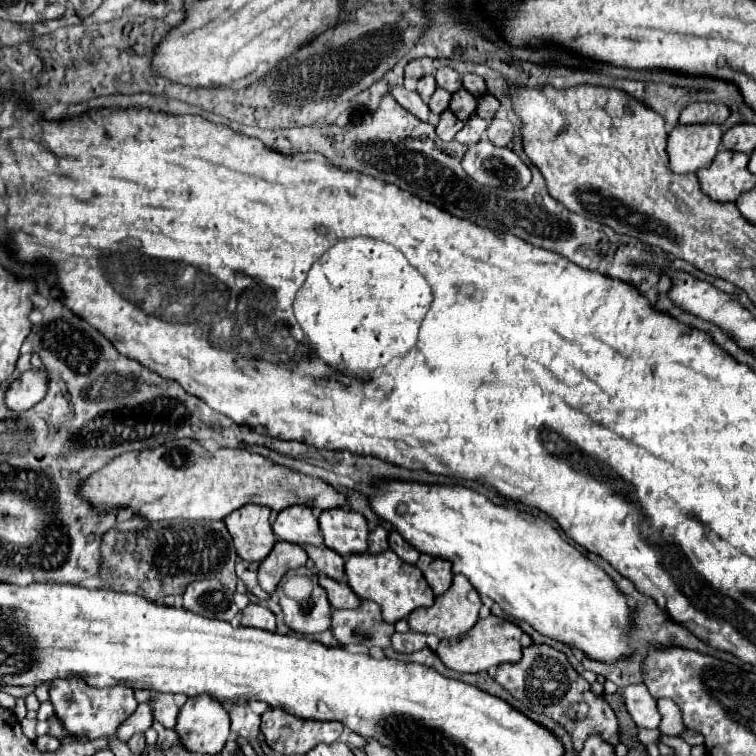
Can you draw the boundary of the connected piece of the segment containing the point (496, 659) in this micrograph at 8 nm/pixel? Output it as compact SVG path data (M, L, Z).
M490 615L486 619L478 619L478 623L466 635L456 637L456 639L440 641L440 647L436 649L436 655L452 671L480 673L480 671L490 669L492 665L520 661L520 657L522 657L520 635L522 635L522 629L518 625L514 625L512 621Z

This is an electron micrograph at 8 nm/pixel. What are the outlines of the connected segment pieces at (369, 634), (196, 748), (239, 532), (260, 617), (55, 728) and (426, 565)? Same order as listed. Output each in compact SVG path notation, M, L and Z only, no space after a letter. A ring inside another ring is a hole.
M362 601L358 609L332 613L332 633L340 645L378 643L384 649L390 645L394 625L382 619L380 607L376 603Z
M212 695L190 697L180 709L176 733L190 753L216 755L230 733L228 711Z
M240 507L224 519L236 553L244 561L264 561L276 543L272 531L272 511L268 507Z
M250 603L250 605L244 609L242 625L244 625L244 627L266 629L266 631L276 631L276 615L274 615L268 607L262 607L262 605L258 605L258 603Z
M54 715L48 719L48 725L50 725L50 731L48 731L48 735L52 735L52 737L56 737L56 739L76 739L76 735L68 735L66 731L64 731L64 727L60 727L60 723L58 723L58 719L54 719Z
M420 555L416 567L424 573L428 585L432 587L434 595L442 595L452 579L454 579L454 573L452 573L452 565L448 565L446 559L440 559L440 557L430 557L430 555Z

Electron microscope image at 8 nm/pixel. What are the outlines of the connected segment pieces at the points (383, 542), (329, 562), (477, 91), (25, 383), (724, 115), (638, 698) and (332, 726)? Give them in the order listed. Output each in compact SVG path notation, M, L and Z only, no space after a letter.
M378 525L374 531L370 531L368 537L368 552L374 555L389 549L388 536L389 531L383 525Z
M304 545L304 551L308 553L308 557L314 561L316 569L336 581L342 581L344 579L344 559L328 549L328 547L312 547L312 545Z
M466 75L464 77L464 87L470 91L470 93L474 93L476 97L480 97L484 91L486 91L486 85L484 85L484 79L482 77L478 77L478 75Z
M30 369L12 381L6 393L6 405L14 411L26 411L40 403L48 391L48 373L44 369Z
M692 103L680 113L680 123L682 125L692 125L692 123L724 123L730 115L730 109L724 103Z
M628 685L624 687L624 701L626 707L638 727L658 729L662 715L658 711L656 699L648 693L646 685Z
M268 707L262 713L262 735L268 747L280 755L306 755L318 743L340 739L344 725L336 721L308 721Z

